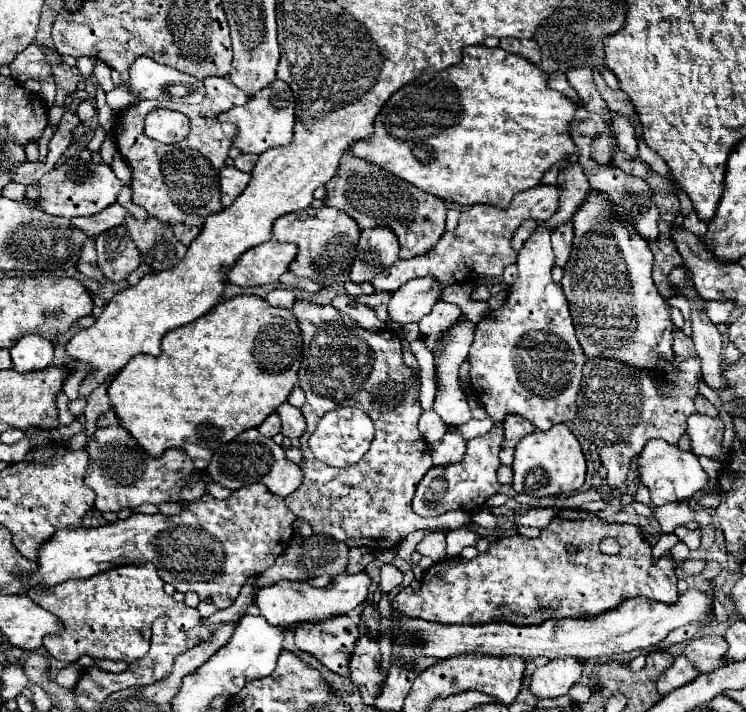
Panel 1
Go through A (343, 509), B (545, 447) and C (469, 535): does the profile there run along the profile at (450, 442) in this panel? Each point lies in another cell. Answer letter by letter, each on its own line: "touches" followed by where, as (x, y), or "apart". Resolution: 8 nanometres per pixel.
A: touches (430, 455)
B: apart
C: apart

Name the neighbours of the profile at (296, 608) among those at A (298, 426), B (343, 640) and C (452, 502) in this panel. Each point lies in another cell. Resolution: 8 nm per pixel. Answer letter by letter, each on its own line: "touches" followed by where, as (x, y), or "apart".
A: apart
B: touches (319, 621)
C: apart

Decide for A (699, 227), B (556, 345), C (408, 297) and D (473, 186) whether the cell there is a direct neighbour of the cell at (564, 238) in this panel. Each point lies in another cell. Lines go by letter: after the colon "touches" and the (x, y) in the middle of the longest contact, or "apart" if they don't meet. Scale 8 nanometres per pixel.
A: apart
B: touches (552, 249)
C: apart
D: apart

